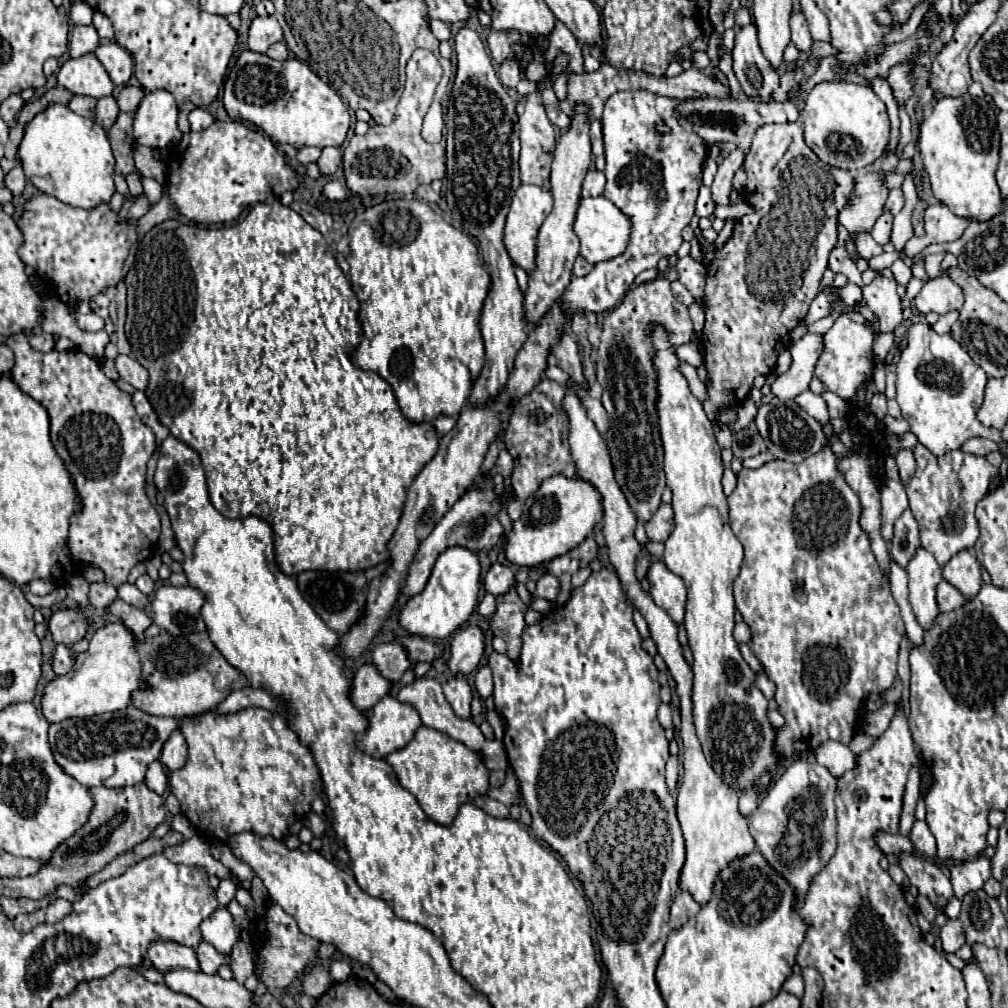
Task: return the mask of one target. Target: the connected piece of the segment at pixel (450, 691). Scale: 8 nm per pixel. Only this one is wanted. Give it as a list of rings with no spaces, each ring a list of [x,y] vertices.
[[[449,677],[447,683],[443,685],[443,693],[457,717],[461,717],[461,719],[471,717],[473,693],[471,693],[471,685],[465,681],[465,677]]]

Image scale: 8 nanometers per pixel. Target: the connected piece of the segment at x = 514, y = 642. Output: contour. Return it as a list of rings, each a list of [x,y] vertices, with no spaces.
[[[511,589],[505,595],[497,597],[497,613],[491,619],[491,629],[497,637],[505,639],[509,659],[521,655],[521,633],[525,629],[525,603],[519,599],[517,591]]]

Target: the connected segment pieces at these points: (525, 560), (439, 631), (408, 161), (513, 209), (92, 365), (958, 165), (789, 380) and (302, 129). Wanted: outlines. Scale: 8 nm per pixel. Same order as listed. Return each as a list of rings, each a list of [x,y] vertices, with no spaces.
[[[563,475],[549,477],[533,493],[533,499],[533,505],[531,497],[523,503],[523,525],[517,525],[517,521],[513,523],[513,527],[507,531],[507,541],[503,547],[507,561],[517,567],[537,567],[559,555],[565,555],[585,537],[589,537],[589,533],[593,533],[595,523],[603,515],[599,493],[583,479],[567,479]]]
[[[449,547],[439,555],[423,593],[411,597],[405,603],[399,615],[399,625],[407,629],[411,635],[421,635],[427,639],[445,639],[471,617],[471,613],[477,607],[479,589],[481,563],[477,553],[469,551],[467,547]]]
[[[417,49],[407,63],[407,81],[395,119],[389,127],[373,125],[365,135],[353,135],[343,151],[343,169],[347,187],[355,195],[403,193],[411,195],[419,185],[443,179],[445,175],[445,147],[429,145],[421,137],[423,119],[433,103],[435,89],[441,79],[441,65],[427,49]]]
[[[521,185],[511,201],[507,223],[505,223],[505,247],[509,251],[509,257],[515,265],[523,267],[527,273],[535,269],[535,243],[537,243],[537,231],[549,211],[553,209],[553,195],[547,187],[533,187],[533,185]]]
[[[19,333],[19,335],[11,335],[7,339],[7,345],[9,349],[15,353],[15,367],[11,369],[11,379],[13,383],[29,397],[33,397],[35,401],[39,401],[47,413],[49,413],[49,419],[51,419],[51,441],[53,441],[53,447],[55,451],[59,453],[59,457],[63,459],[79,495],[81,495],[81,511],[77,515],[71,517],[71,525],[69,525],[69,549],[71,549],[71,555],[77,563],[87,563],[87,565],[95,565],[99,567],[103,573],[105,573],[105,581],[119,587],[121,583],[127,583],[127,577],[129,577],[129,571],[137,565],[137,563],[143,563],[151,553],[153,553],[153,547],[161,535],[161,521],[159,521],[159,515],[157,511],[153,509],[151,501],[149,501],[149,495],[145,491],[145,469],[147,469],[147,461],[151,459],[151,453],[155,449],[155,437],[153,437],[153,431],[139,419],[135,407],[133,407],[133,401],[131,401],[131,395],[121,391],[101,369],[99,361],[95,361],[93,357],[81,353],[79,349],[71,349],[71,351],[51,351],[51,353],[39,353],[35,349],[31,349],[29,345],[29,339],[27,335]]]
[[[969,93],[957,99],[939,99],[933,113],[921,123],[919,151],[931,181],[933,195],[957,217],[969,221],[993,219],[1003,211],[1003,197],[995,181],[999,163],[999,131],[991,103]]]
[[[807,333],[799,341],[791,343],[791,355],[793,363],[789,371],[781,373],[775,383],[771,385],[771,393],[781,399],[795,399],[799,393],[809,389],[813,375],[813,367],[817,365],[821,357],[821,339],[819,333]]]
[[[243,51],[239,59],[235,61],[235,67],[231,69],[227,81],[225,81],[225,97],[223,97],[225,111],[233,121],[249,121],[255,127],[263,129],[271,139],[277,143],[291,143],[295,147],[341,147],[341,143],[347,137],[347,131],[351,127],[351,117],[349,109],[325,81],[321,81],[307,63],[299,59],[289,59],[289,61],[273,61],[267,55],[259,55],[253,51]]]

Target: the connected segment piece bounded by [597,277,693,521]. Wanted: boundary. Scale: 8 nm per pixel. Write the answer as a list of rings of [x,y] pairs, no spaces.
[[[657,277],[649,283],[637,285],[627,291],[625,299],[611,309],[611,313],[603,321],[601,331],[601,343],[597,347],[597,381],[603,387],[601,403],[609,415],[609,431],[605,435],[605,443],[611,453],[615,479],[625,493],[629,505],[637,513],[639,519],[647,521],[653,517],[657,507],[661,505],[661,493],[665,489],[665,475],[663,475],[663,443],[659,433],[659,419],[657,419],[657,371],[653,371],[653,343],[649,343],[649,327],[659,323],[669,331],[669,343],[673,347],[685,345],[691,341],[693,335],[693,323],[689,319],[687,307],[681,305],[673,295],[669,281],[663,277]]]

